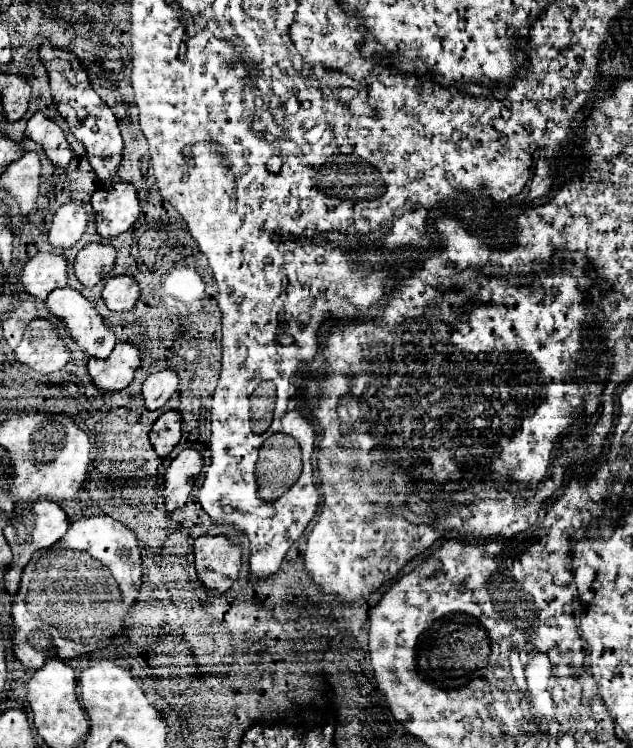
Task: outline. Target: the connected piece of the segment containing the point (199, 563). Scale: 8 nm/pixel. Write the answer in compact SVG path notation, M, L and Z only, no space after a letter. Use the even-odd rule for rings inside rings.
M201 535L195 539L195 567L205 587L219 593L229 591L239 577L241 563L241 545L231 543L227 535Z

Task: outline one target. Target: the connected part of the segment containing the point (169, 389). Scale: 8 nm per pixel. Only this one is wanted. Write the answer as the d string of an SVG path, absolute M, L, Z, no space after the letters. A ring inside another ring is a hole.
M165 369L165 371L149 375L143 381L143 389L141 389L145 407L149 411L163 407L169 401L169 397L177 391L177 387L179 387L179 375L173 369Z

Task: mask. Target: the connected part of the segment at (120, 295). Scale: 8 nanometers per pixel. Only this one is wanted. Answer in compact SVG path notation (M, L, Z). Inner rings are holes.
M115 275L109 277L103 289L103 299L111 311L129 311L135 307L137 299L141 295L141 289L137 281L129 275Z

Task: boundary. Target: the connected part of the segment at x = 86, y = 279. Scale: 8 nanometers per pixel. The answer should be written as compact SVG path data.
M89 243L75 257L75 275L85 287L95 287L103 281L115 265L115 247L103 243Z

